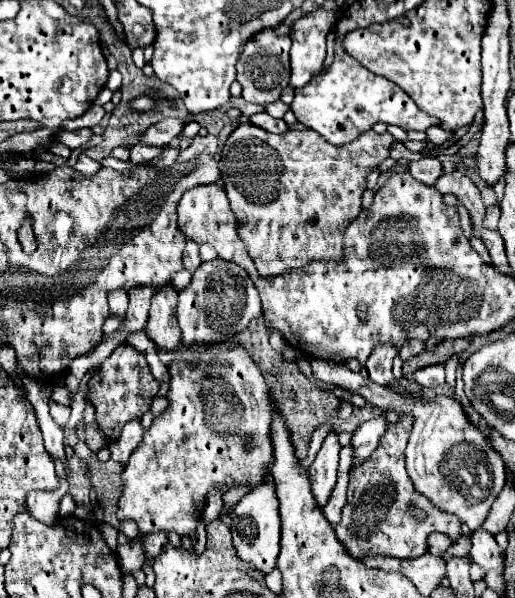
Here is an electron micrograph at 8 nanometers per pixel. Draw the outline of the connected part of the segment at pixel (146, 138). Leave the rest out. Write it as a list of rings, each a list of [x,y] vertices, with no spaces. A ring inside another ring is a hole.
[[[175,118],[159,120],[157,124],[149,126],[141,134],[141,144],[145,144],[145,146],[165,146],[181,132],[181,128],[183,128],[183,120],[175,120]]]

